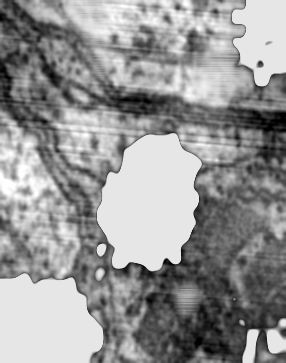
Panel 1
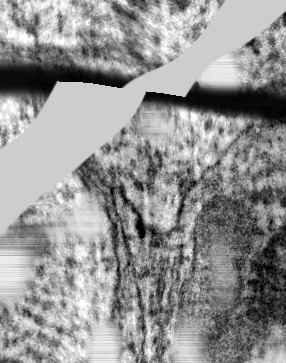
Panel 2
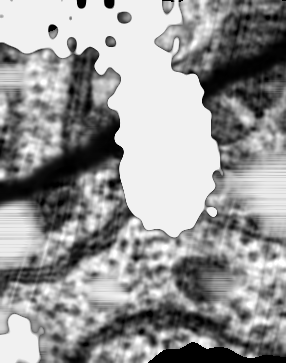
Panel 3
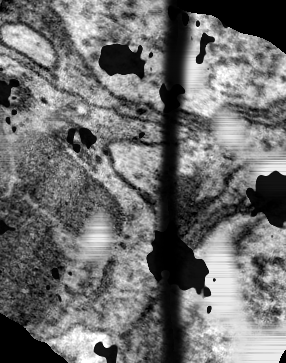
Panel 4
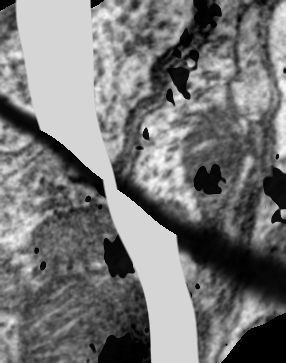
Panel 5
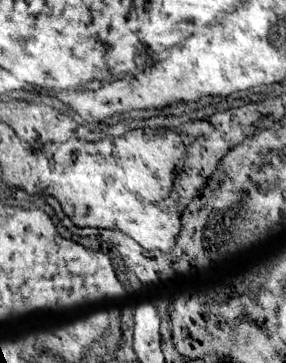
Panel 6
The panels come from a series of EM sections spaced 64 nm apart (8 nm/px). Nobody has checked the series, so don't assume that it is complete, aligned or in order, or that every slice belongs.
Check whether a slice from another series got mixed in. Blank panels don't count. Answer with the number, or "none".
none

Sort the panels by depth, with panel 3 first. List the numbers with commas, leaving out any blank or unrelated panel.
3, 5, 4, 2, 6, 1

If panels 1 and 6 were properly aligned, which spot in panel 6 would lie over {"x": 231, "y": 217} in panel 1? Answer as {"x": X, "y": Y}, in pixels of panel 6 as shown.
{"x": 251, "y": 210}

